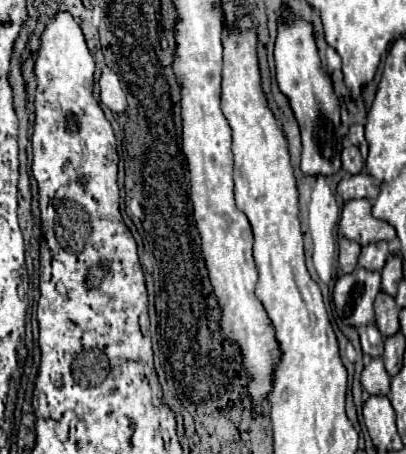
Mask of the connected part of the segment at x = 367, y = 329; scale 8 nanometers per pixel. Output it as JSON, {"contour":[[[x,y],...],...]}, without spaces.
{"contour":[[[375,322],[363,326],[359,334],[361,334],[361,348],[363,348],[365,356],[377,358],[383,354],[383,336],[379,334]]]}

